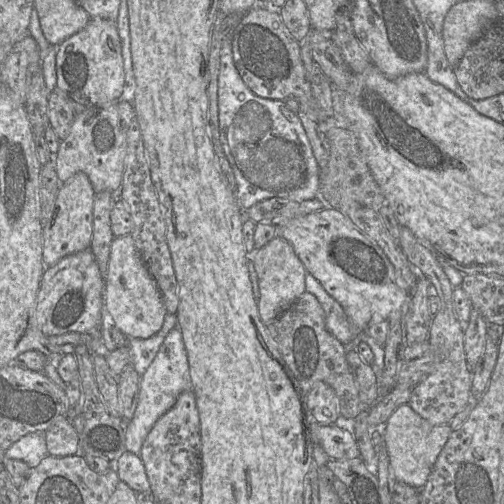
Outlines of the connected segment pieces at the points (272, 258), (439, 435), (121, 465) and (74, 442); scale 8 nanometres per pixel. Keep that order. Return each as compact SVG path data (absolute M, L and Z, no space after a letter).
M278 234L265 246L254 250L252 257L259 278L260 297L257 301L259 316L266 325L306 291L306 269L292 245Z
M408 404L399 406L390 415L384 425L383 441L397 482L406 483L416 489L424 487L440 452L451 435L452 430L449 425L450 423L430 424Z
M125 451L112 466L118 474L119 481L126 483L136 493L151 495L150 483L139 455Z
M67 417L57 419L44 433L48 455L73 456L79 452L79 435Z

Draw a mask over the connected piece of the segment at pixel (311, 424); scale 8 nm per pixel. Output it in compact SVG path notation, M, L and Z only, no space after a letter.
M310 411L306 413L306 424L313 444L318 444L331 460L346 461L360 458L360 451L353 433L336 426L320 425Z

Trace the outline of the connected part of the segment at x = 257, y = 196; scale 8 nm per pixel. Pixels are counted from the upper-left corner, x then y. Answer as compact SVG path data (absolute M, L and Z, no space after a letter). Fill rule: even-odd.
M231 35L227 36L224 39L222 44L222 49L220 51L220 67L219 67L219 74L218 74L218 80L217 80L217 102L218 102L218 123L219 123L220 143L221 143L224 155L233 170L235 181L236 181L236 199L238 201L238 204L243 210L247 210L254 204L266 199L273 198L273 197L285 198L292 201L304 201L304 200L310 200L317 197L319 192L320 167L313 154L312 147L310 145L306 132L302 126L301 120L299 119L296 113L288 109L284 101L261 98L255 95L245 85L233 61ZM239 94L244 94L245 99L242 101L239 100L238 99Z

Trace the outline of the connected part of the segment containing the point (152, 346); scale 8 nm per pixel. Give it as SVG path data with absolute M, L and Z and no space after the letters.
M167 313L161 329L147 339L127 338L127 347L130 353L130 364L142 376L154 360L166 335L177 327L177 315Z

